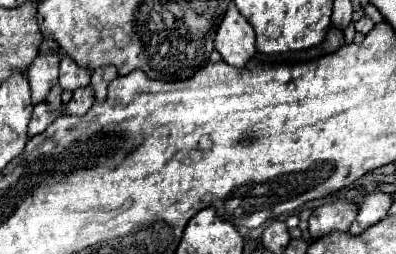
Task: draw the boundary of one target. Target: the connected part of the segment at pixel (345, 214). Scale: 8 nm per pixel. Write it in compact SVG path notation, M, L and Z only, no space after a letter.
M336 200L336 202L326 202L322 206L318 206L308 224L310 224L310 234L312 238L320 238L328 232L334 232L334 230L348 230L352 220L356 218L356 210L358 204L352 202L352 200Z

